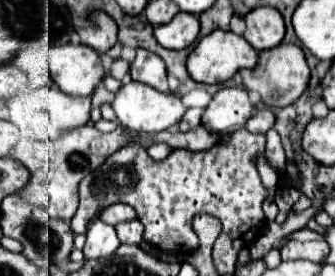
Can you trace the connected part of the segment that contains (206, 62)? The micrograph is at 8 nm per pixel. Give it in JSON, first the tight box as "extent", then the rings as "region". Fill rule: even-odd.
{"extent":[187,30,259,84],"region":[[[213,30],[211,34],[203,36],[197,42],[197,46],[193,48],[193,52],[187,56],[187,72],[195,82],[221,84],[221,82],[229,80],[241,68],[255,68],[257,58],[259,58],[259,52],[255,52],[251,48],[251,44],[247,44],[247,40],[243,40],[243,36],[237,36],[237,34],[225,32],[225,30]]]}

